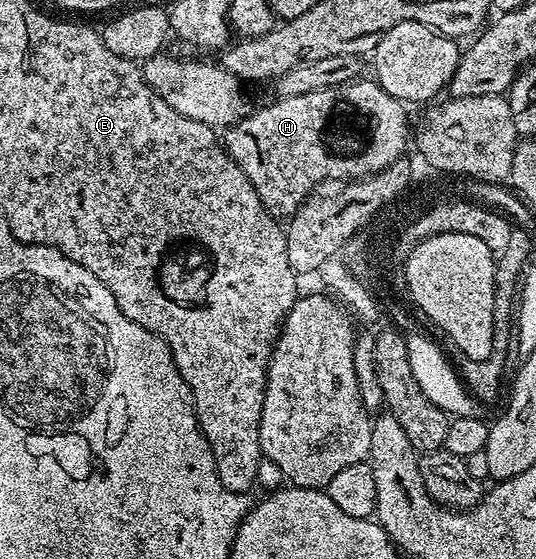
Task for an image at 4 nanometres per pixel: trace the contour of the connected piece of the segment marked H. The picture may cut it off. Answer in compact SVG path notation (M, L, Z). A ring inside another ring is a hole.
M358 77L344 83L343 85L335 85L331 89L319 89L311 93L303 93L302 95L287 95L278 98L278 103L269 103L266 107L250 110L244 119L240 119L238 123L232 127L226 127L223 131L223 146L229 152L229 156L236 161L239 169L243 169L243 173L247 173L247 177L251 181L251 185L257 191L259 201L265 207L266 211L274 217L292 217L297 212L298 207L321 186L322 183L330 181L361 181L370 175L377 175L384 167L390 167L391 164L398 162L402 158L401 154L405 151L405 142L410 142L411 131L409 135L409 123L405 120L406 108L400 99L391 97L377 84L372 78Z

